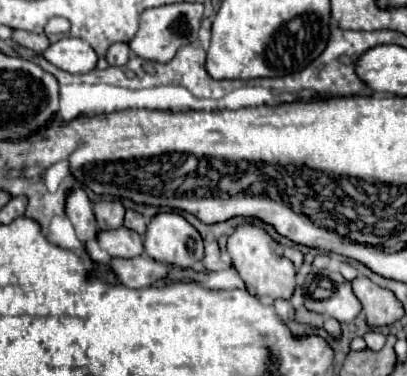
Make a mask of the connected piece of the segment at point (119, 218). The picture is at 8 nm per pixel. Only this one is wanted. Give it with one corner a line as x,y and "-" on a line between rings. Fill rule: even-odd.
99,201
93,205
95,217
97,217
97,225
101,231
111,231
111,229
119,229
123,225
123,215
125,209
119,201

